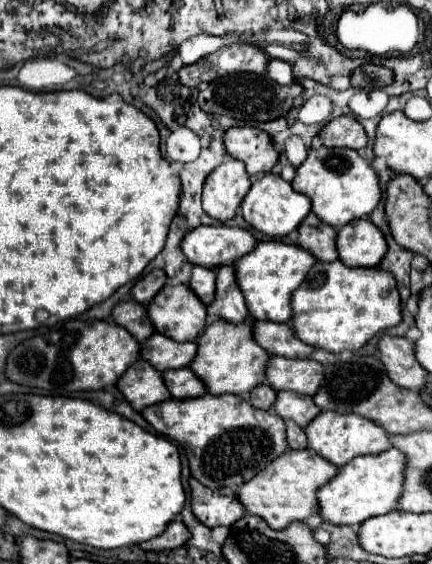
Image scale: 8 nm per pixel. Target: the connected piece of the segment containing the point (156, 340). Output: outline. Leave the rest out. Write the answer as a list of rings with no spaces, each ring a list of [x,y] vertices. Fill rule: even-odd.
[[[161,333],[151,335],[143,347],[141,357],[151,361],[151,365],[155,365],[159,371],[189,367],[197,355],[197,343],[179,343]]]

